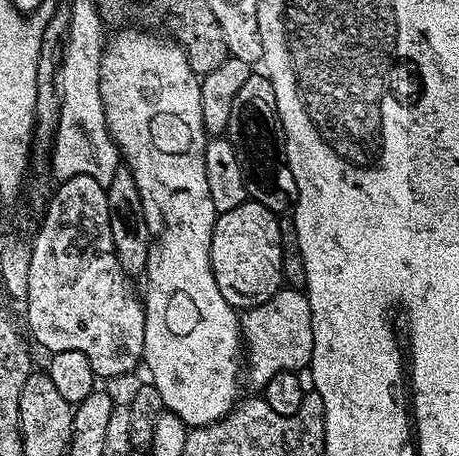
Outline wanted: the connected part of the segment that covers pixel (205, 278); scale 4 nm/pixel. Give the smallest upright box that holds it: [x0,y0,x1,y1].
[100,26,241,429]

